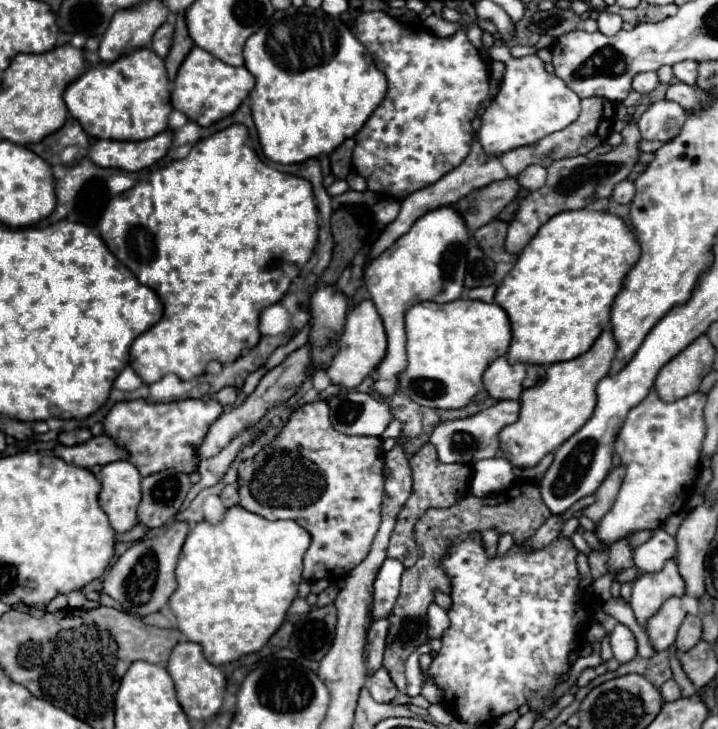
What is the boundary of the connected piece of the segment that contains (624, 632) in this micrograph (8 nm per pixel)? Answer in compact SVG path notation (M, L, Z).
M618 623L616 629L610 633L610 645L618 663L628 663L636 657L636 639L632 631L622 623Z

